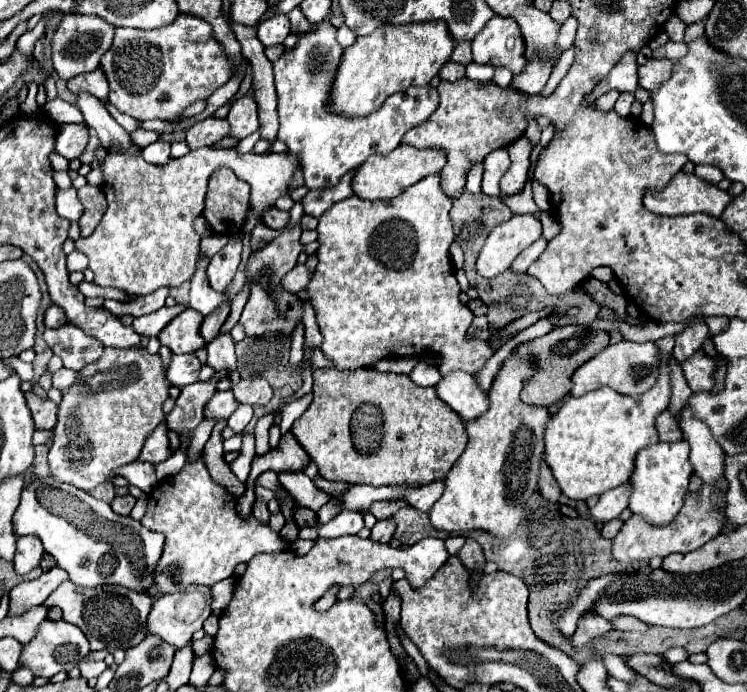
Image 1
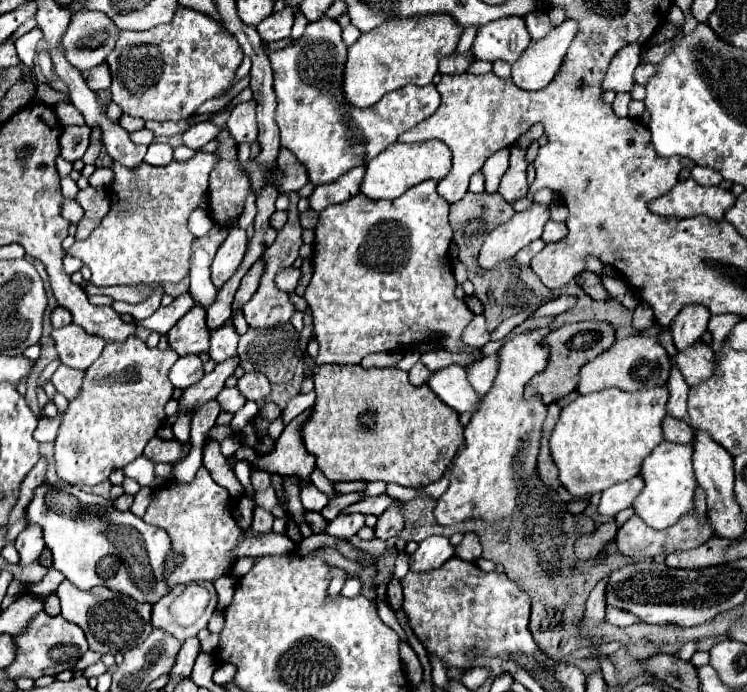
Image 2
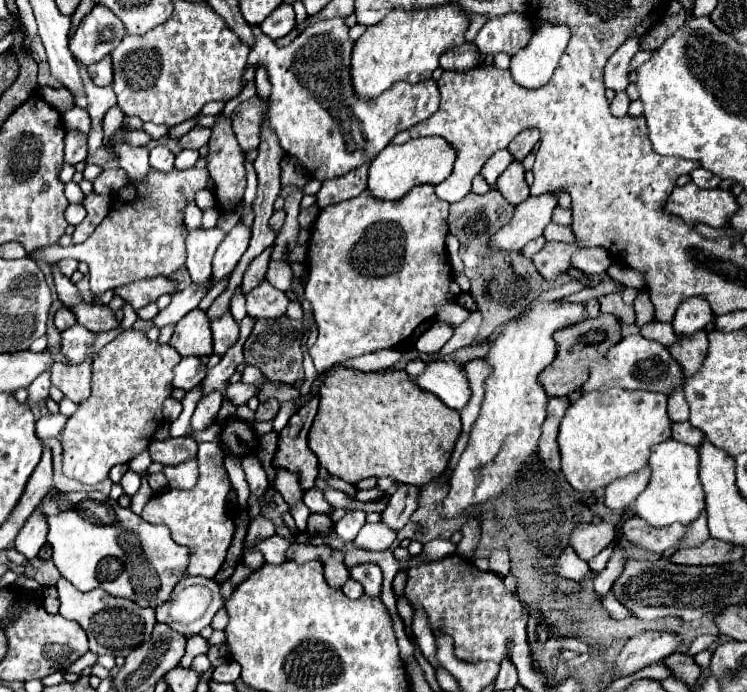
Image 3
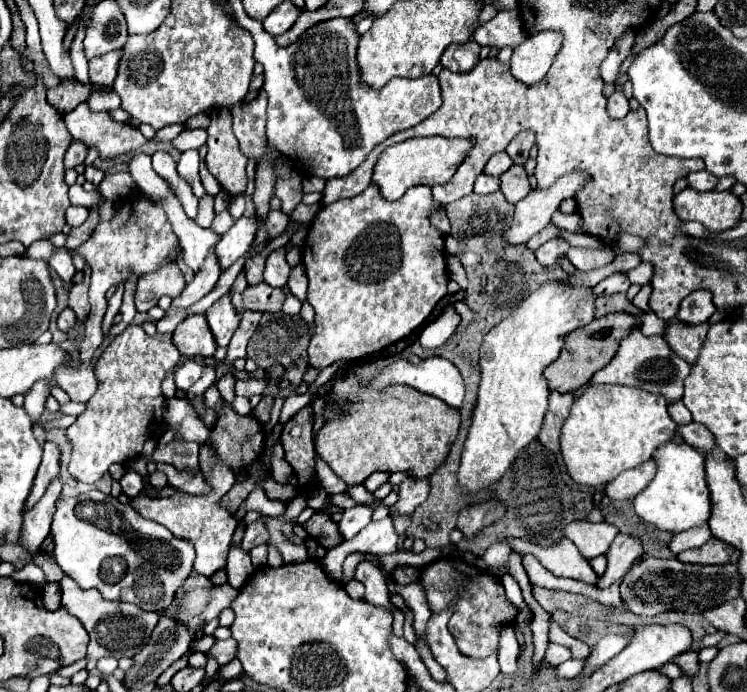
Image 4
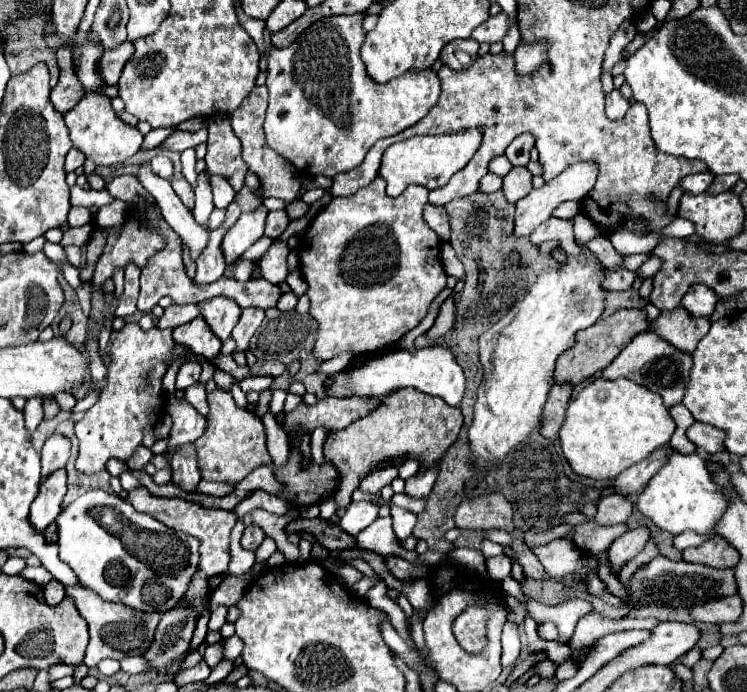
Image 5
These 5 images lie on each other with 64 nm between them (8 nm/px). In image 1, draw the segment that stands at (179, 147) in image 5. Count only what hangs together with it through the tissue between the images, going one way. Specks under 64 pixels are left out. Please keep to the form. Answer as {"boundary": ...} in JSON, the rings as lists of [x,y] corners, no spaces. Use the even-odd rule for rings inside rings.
{"boundary":[[[206,118],[196,122],[188,132],[186,132],[186,144],[196,150],[202,146],[212,146],[214,142],[222,140],[228,136],[230,128],[224,118]]]}

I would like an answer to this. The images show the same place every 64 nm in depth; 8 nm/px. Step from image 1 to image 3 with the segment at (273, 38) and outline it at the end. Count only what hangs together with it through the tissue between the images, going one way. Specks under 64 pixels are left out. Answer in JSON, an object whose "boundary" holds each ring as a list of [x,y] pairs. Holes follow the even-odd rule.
{"boundary":[[[280,4],[262,24],[260,28],[264,30],[266,36],[270,38],[282,38],[284,34],[288,34],[292,28],[296,26],[296,14],[294,14],[294,8],[292,4]]]}

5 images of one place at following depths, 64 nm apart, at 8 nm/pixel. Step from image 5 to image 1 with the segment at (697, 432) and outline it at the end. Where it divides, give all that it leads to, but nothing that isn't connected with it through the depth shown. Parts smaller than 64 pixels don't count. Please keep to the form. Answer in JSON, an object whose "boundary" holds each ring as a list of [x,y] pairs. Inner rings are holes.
{"boundary":[[[668,410],[662,412],[662,416],[656,418],[656,430],[662,442],[680,442],[684,440],[684,434],[680,430],[680,424],[676,422],[676,416],[672,416]]]}

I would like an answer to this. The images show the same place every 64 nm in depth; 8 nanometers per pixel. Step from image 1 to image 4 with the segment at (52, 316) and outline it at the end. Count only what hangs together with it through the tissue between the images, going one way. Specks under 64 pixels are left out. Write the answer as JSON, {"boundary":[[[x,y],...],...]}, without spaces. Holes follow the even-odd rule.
{"boundary":[[[66,308],[66,310],[58,316],[58,328],[60,328],[62,332],[68,332],[68,330],[74,326],[74,322],[76,322],[76,314],[74,314],[74,310],[70,310],[70,308]]]}

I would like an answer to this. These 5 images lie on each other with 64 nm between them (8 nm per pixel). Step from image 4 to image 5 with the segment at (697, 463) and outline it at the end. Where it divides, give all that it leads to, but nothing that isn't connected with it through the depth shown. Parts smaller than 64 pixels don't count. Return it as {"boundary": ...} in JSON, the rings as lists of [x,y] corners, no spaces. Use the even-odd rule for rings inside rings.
{"boundary":[[[674,452],[668,464],[664,464],[664,468],[642,490],[636,506],[644,516],[652,518],[656,526],[674,536],[686,530],[692,530],[702,536],[712,536],[716,532],[720,518],[728,508],[728,500],[724,498],[720,486],[712,480],[704,456],[700,454],[684,456],[680,452]]]}

